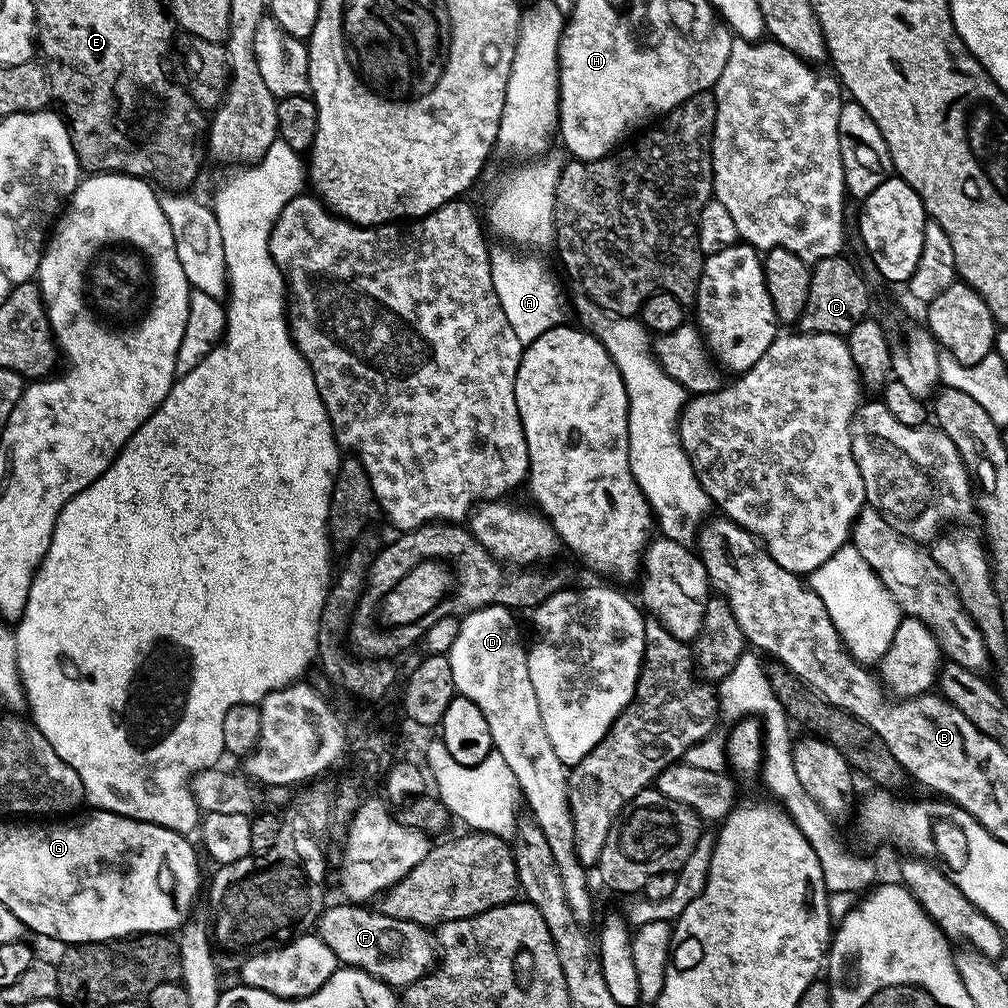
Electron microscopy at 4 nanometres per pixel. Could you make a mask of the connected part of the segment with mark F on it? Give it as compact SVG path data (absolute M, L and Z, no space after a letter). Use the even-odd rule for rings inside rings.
M356 902L329 903L321 912L314 929L330 950L334 950L337 961L349 968L357 968L378 978L393 990L403 990L418 982L434 968L438 960L434 936L427 927L413 921L388 917L379 910L361 906Z

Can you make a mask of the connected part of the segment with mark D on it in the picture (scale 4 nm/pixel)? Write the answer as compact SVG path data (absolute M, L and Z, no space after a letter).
M486 605L474 609L459 621L457 637L446 653L450 662L450 674L454 674L454 686L459 695L470 698L478 710L486 717L486 726L490 726L490 738L495 752L506 758L506 766L514 774L520 787L520 794L527 811L542 826L542 834L546 834L546 842L550 842L550 850L554 850L554 858L562 874L562 886L566 886L566 902L570 902L570 910L574 910L574 918L588 922L592 916L592 896L588 893L588 876L585 865L576 859L574 846L574 822L568 809L568 774L569 769L554 754L554 746L550 746L550 738L546 734L546 726L542 726L542 714L538 710L538 698L534 694L534 682L530 682L528 654L525 641L520 641L520 628L516 625L513 609L502 605Z

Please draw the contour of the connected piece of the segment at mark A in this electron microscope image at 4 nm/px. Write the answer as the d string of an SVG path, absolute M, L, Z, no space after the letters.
M493 247L490 252L494 294L498 294L502 314L506 314L506 322L510 322L514 334L518 334L518 342L527 346L534 342L534 338L546 334L546 330L561 327L565 323L564 296L542 261L532 256L519 256L516 253L519 251L504 248Z

